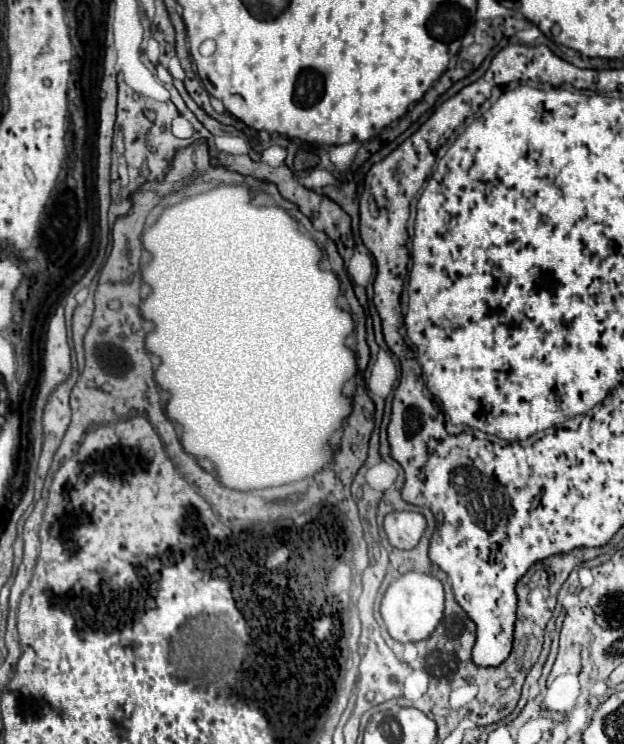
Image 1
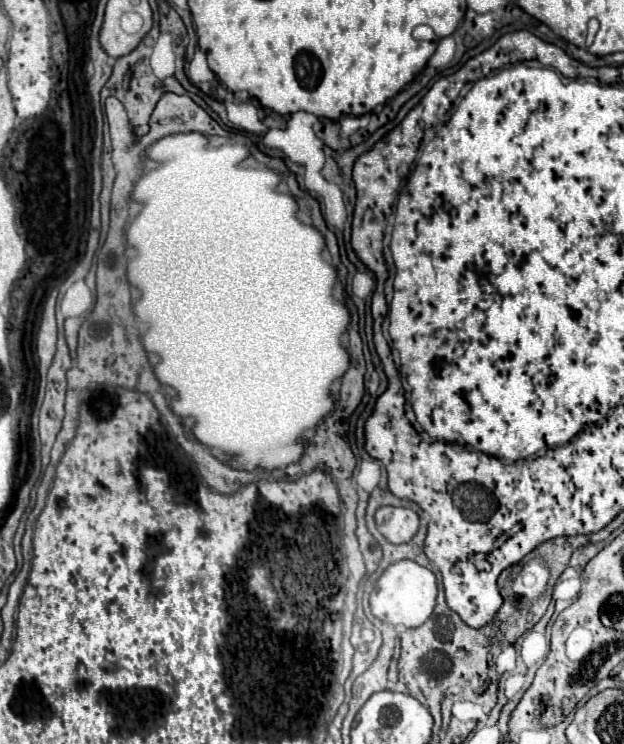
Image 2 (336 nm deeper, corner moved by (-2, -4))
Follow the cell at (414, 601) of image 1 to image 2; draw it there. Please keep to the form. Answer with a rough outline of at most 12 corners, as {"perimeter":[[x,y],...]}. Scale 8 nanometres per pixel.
{"perimeter":[[412,560],[388,566],[370,610],[418,628],[432,616],[436,576]]}

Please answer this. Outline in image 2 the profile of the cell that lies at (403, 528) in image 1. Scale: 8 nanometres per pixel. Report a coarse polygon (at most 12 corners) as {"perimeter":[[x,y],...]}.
{"perimeter":[[382,506],[376,526],[388,542],[406,544],[418,532],[410,508]]}

